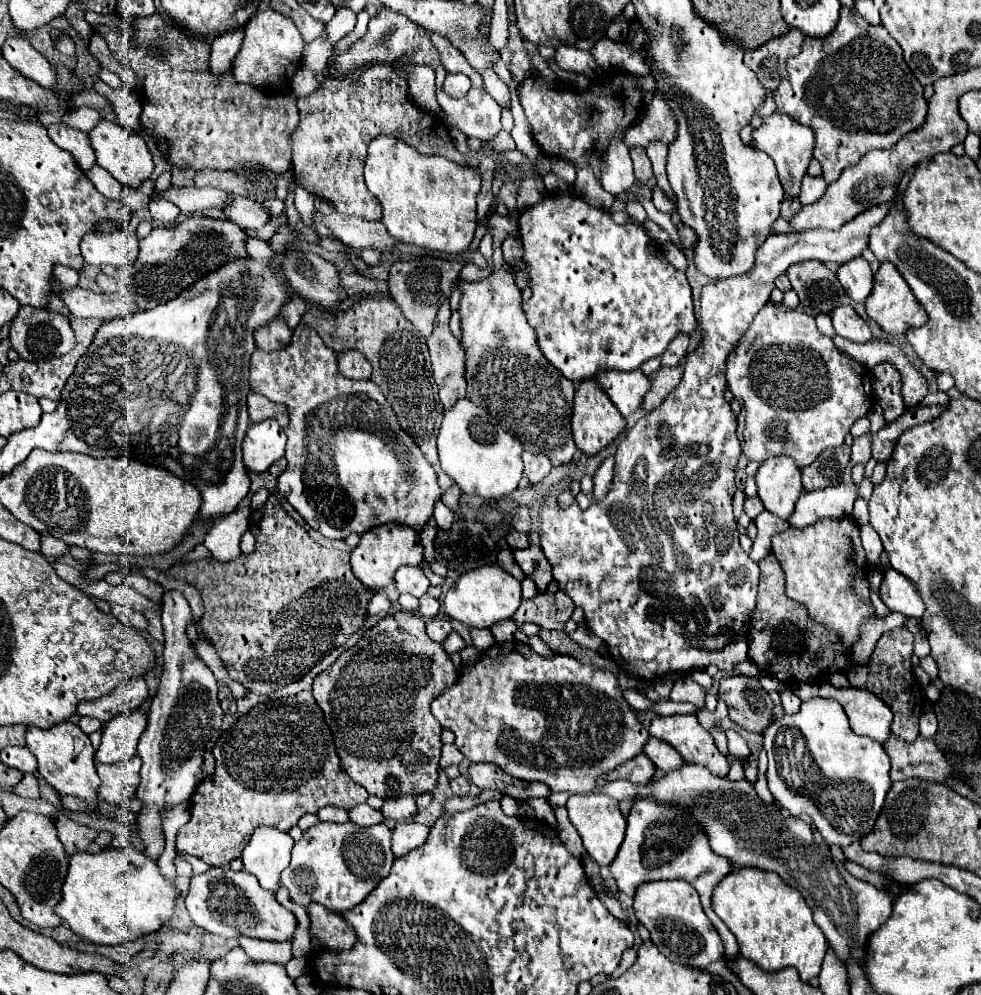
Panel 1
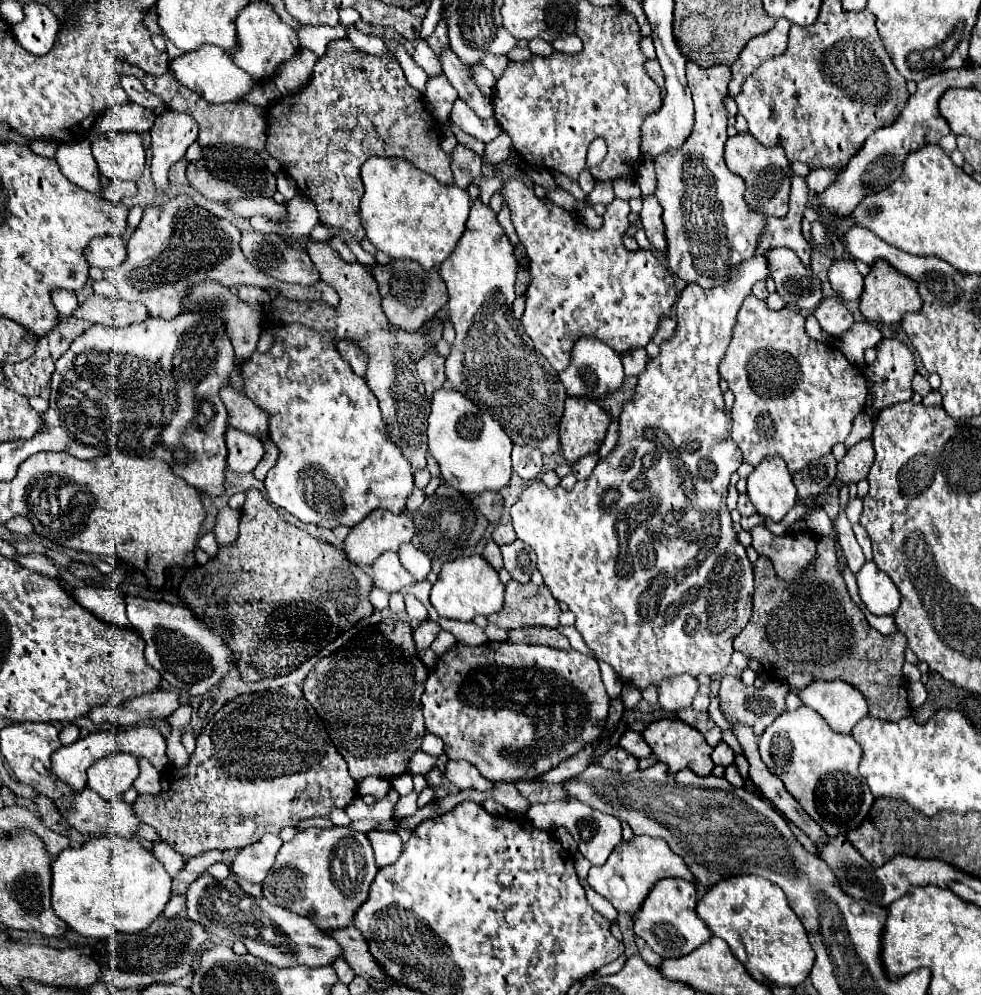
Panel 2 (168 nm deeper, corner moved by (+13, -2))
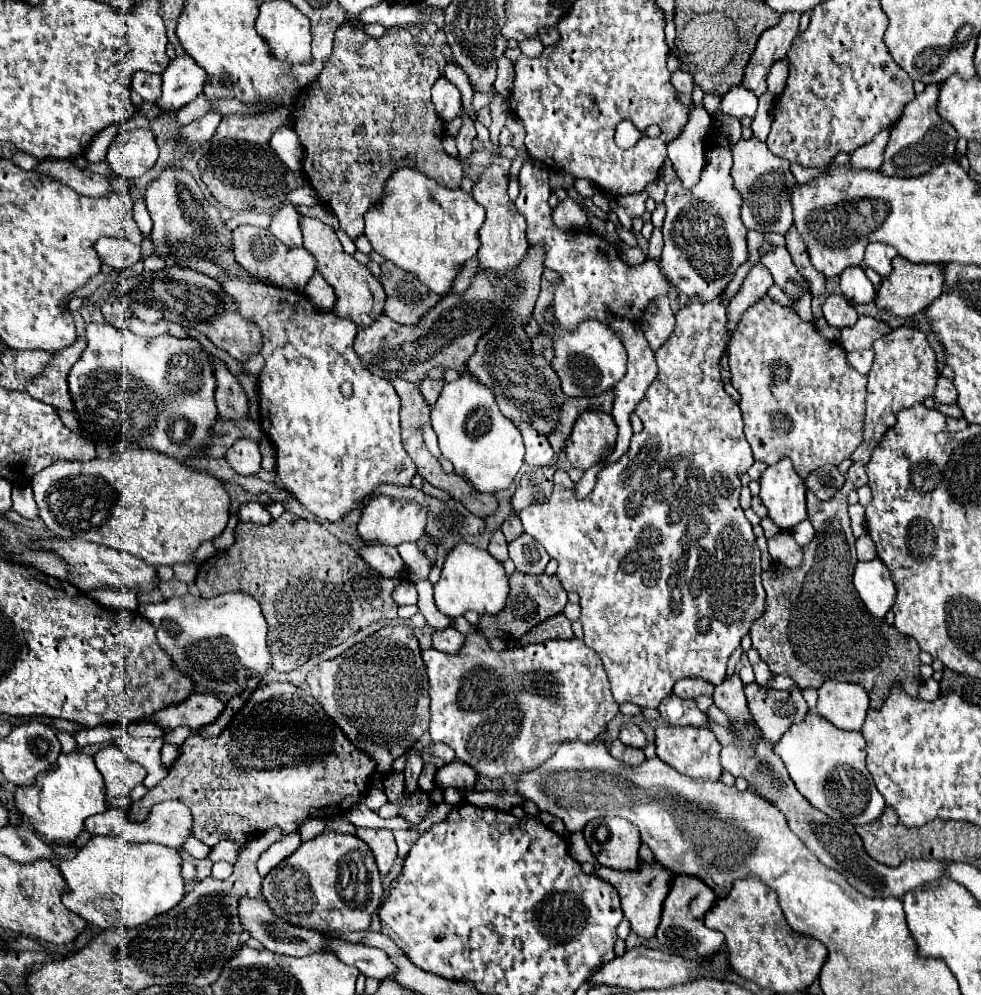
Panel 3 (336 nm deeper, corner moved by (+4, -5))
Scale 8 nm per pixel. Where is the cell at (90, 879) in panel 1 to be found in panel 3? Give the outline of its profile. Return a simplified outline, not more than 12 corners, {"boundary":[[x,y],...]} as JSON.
{"boundary":[[93,836],[59,864],[63,904],[101,930],[185,896],[181,854]]}

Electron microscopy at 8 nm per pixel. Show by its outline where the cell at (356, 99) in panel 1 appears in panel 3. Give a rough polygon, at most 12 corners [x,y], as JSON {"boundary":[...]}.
{"boundary":[[345,20],[295,100],[303,176],[351,238],[399,168],[459,188],[407,28]]}

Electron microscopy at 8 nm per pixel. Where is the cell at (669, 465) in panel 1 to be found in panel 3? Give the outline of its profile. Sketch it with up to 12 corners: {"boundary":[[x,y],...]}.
{"boundary":[[691,298],[643,430],[519,512],[613,698],[721,684],[765,612],[753,464]]}

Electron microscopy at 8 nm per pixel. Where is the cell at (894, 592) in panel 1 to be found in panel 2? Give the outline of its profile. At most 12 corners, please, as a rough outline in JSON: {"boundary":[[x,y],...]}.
{"boundary":[[872,561],[856,575],[872,615],[894,615],[898,587]]}

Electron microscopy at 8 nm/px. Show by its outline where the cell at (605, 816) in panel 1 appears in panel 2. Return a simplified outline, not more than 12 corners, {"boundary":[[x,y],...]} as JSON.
{"boundary":[[578,799],[536,803],[542,831],[566,827],[580,853],[606,863],[622,841],[620,819]]}

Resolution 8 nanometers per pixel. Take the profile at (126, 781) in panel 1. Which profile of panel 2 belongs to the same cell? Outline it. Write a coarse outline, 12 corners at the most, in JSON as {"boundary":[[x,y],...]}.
{"boundary":[[116,751],[88,769],[88,787],[120,799],[138,777],[138,757]]}

